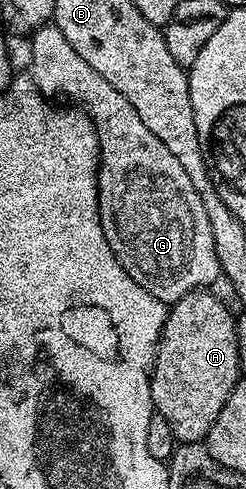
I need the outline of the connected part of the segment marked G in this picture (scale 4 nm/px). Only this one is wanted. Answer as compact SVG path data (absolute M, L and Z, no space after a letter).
M45 26L39 28L37 32L31 33L30 40L32 40L32 72L30 71L30 79L36 84L37 90L43 96L49 98L61 96L64 99L61 101L71 102L73 105L79 106L87 112L96 128L98 142L100 143L100 177L98 180L100 221L102 222L102 230L106 234L106 242L110 242L110 250L114 250L114 258L118 258L118 262L124 267L126 274L130 274L130 278L134 278L134 282L138 282L138 286L142 286L142 290L150 290L150 294L154 294L154 298L158 298L163 304L169 306L181 300L186 294L207 289L212 286L216 279L219 281L222 273L218 262L218 254L214 250L214 234L210 226L210 218L206 218L206 206L202 202L198 190L194 190L194 182L190 182L190 174L186 174L182 162L178 162L178 158L174 158L174 154L170 154L170 150L166 150L166 146L162 146L162 142L158 142L154 130L150 130L143 124L142 118L138 118L134 106L130 106L130 102L126 102L126 98L122 98L122 94L118 94L118 90L114 90L114 86L110 86L110 82L106 82L106 78L102 78L102 74L98 74L98 70L94 70L94 66L90 66L90 62L86 62L86 58L82 58L82 54L78 54L78 50L74 50L74 46L70 46L70 42L66 42L62 30L58 30L54 26Z

